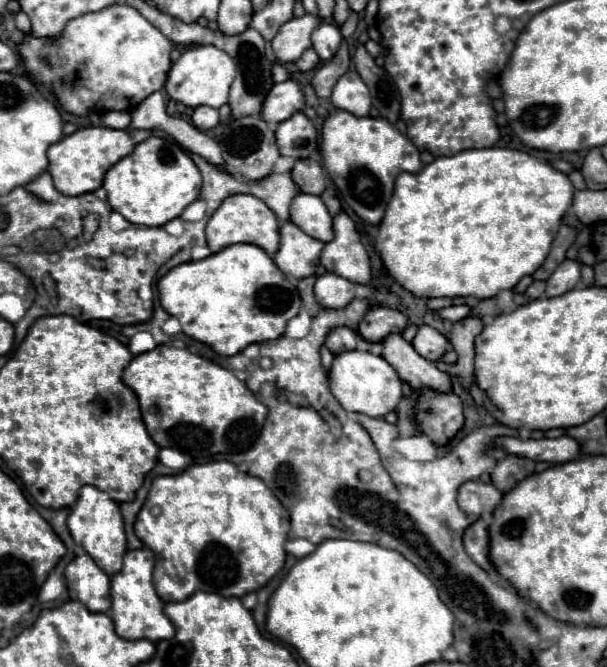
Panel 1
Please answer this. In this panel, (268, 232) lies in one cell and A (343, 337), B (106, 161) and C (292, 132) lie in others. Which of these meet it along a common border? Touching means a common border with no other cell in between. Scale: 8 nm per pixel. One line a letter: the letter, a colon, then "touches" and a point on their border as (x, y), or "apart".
A: apart
B: apart
C: apart

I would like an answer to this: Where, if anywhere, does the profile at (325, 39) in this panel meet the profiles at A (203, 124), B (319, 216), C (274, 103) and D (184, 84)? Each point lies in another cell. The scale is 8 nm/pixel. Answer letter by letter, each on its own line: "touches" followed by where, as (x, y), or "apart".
A: apart
B: apart
C: apart
D: apart

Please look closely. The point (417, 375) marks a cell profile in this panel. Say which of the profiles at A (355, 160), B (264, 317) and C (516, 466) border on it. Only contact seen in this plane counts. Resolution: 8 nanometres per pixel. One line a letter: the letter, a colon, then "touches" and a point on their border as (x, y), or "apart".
A: apart
B: apart
C: apart

